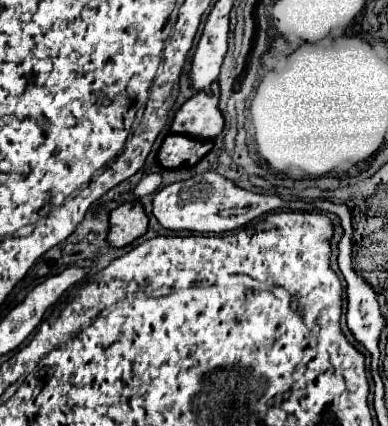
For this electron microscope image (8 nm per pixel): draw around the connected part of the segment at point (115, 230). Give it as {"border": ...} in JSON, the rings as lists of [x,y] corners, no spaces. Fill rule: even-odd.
{"border":[[[139,200],[121,204],[111,212],[111,228],[109,228],[109,242],[113,246],[125,246],[133,242],[135,238],[143,236],[149,226],[149,218],[145,214],[145,208]]]}

